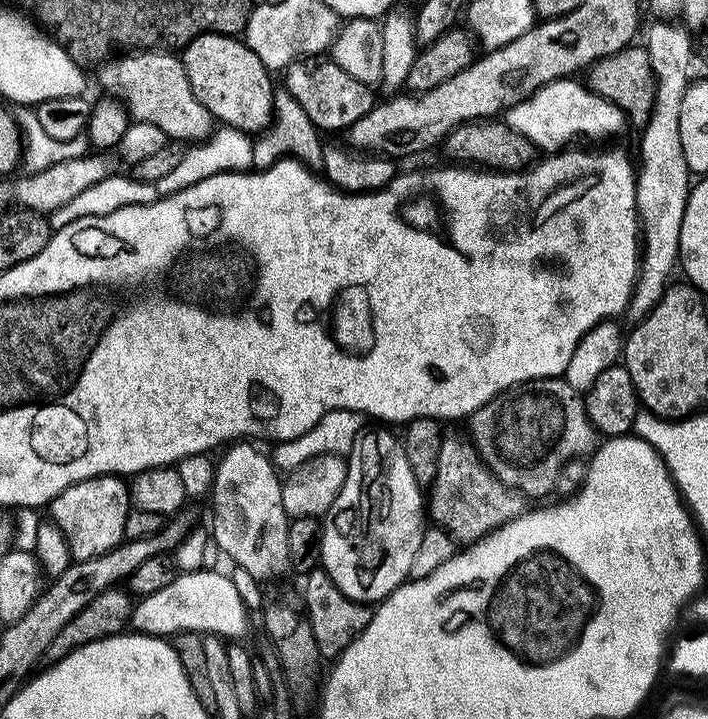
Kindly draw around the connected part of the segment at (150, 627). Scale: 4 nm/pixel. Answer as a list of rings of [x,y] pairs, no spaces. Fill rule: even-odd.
[[[180,572],[162,590],[141,596],[132,610],[131,627],[145,636],[171,638],[177,632],[198,632],[236,642],[248,632],[250,609],[238,598],[231,575],[220,572]],[[136,627],[136,628],[135,628]],[[229,636],[229,637],[228,637]]]

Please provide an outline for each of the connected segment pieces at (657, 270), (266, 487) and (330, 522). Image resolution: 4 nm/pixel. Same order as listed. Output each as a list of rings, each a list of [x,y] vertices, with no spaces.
[[[658,20],[658,23],[649,28],[647,40],[644,41],[656,78],[656,92],[651,117],[641,131],[640,160],[638,156],[635,202],[640,214],[642,251],[640,273],[626,313],[634,322],[642,319],[657,304],[671,281],[673,268],[675,270],[677,267],[682,215],[685,213],[692,185],[692,173],[686,166],[686,156],[679,137],[682,97],[691,77],[691,33],[683,25],[672,23],[676,22]]]
[[[236,442],[223,449],[224,457],[215,461],[216,477],[212,483],[210,501],[212,500],[212,524],[210,523],[210,540],[229,556],[235,567],[254,574],[261,582],[272,582],[275,576],[289,571],[287,556],[287,528],[290,521],[282,506],[282,476],[272,463],[267,451],[259,452],[252,442]]]
[[[384,426],[365,427],[358,433],[352,452],[346,456],[348,473],[334,506],[323,517],[320,534],[319,563],[334,578],[334,586],[346,594],[365,602],[379,602],[410,577],[414,554],[422,546],[422,534],[426,527],[426,496],[415,480],[411,464],[404,453],[404,445],[387,432]]]

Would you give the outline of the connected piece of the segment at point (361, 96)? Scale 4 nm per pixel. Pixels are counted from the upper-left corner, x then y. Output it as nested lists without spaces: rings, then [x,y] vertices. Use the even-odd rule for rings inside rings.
[[[327,55],[306,56],[303,60],[296,60],[283,69],[282,88],[291,94],[298,105],[306,110],[310,122],[321,133],[343,133],[358,119],[369,114],[370,110],[378,103],[373,89],[367,84],[358,82],[358,78],[350,78],[338,62],[334,62]]]

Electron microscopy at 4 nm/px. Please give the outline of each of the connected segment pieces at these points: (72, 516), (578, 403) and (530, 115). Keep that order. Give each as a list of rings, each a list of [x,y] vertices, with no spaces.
[[[123,475],[95,476],[77,484],[71,484],[53,498],[50,505],[51,523],[64,531],[66,542],[72,551],[73,561],[89,560],[106,554],[124,540],[126,518],[130,511],[130,484]]]
[[[562,378],[517,384],[472,413],[472,445],[508,488],[515,488],[525,498],[551,497],[562,468],[576,457],[587,457],[598,447],[598,433],[587,416],[584,399]]]
[[[576,78],[559,79],[543,85],[511,105],[506,112],[506,123],[512,131],[522,134],[537,149],[548,150],[552,140],[556,146],[568,146],[579,136],[589,136],[592,142],[604,142],[607,136],[620,132],[626,125],[624,111],[614,102],[594,94],[592,89],[580,84]]]

